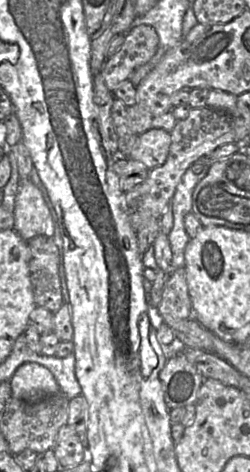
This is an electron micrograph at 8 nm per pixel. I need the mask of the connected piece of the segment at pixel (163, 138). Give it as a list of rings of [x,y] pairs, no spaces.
[[[151,128],[140,134],[129,158],[143,163],[150,170],[165,163],[171,145],[171,133]]]

